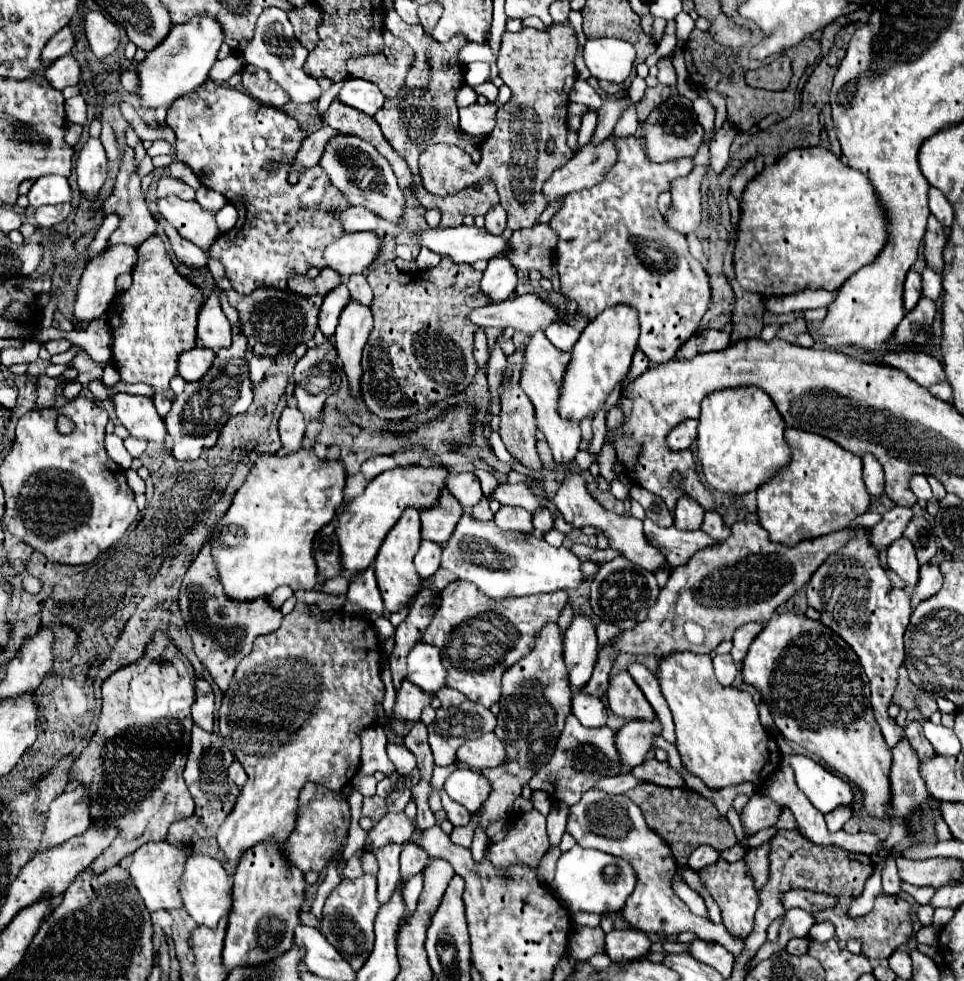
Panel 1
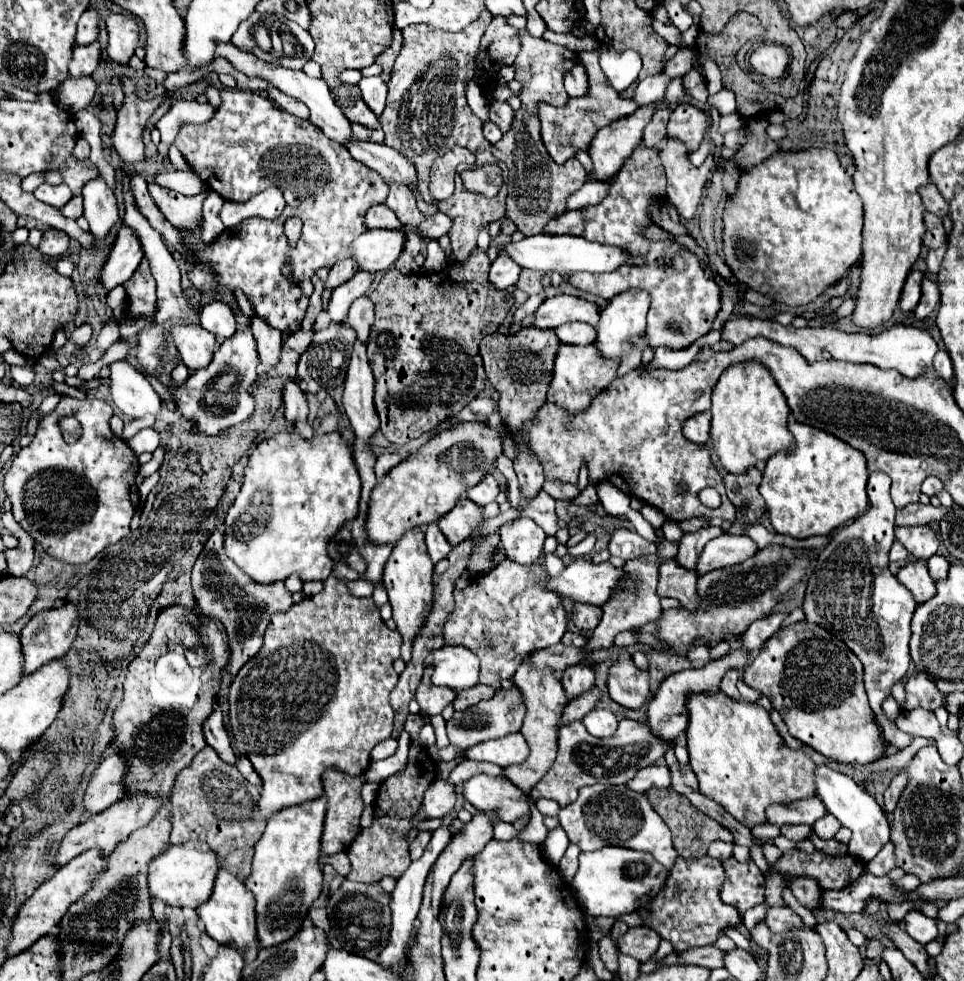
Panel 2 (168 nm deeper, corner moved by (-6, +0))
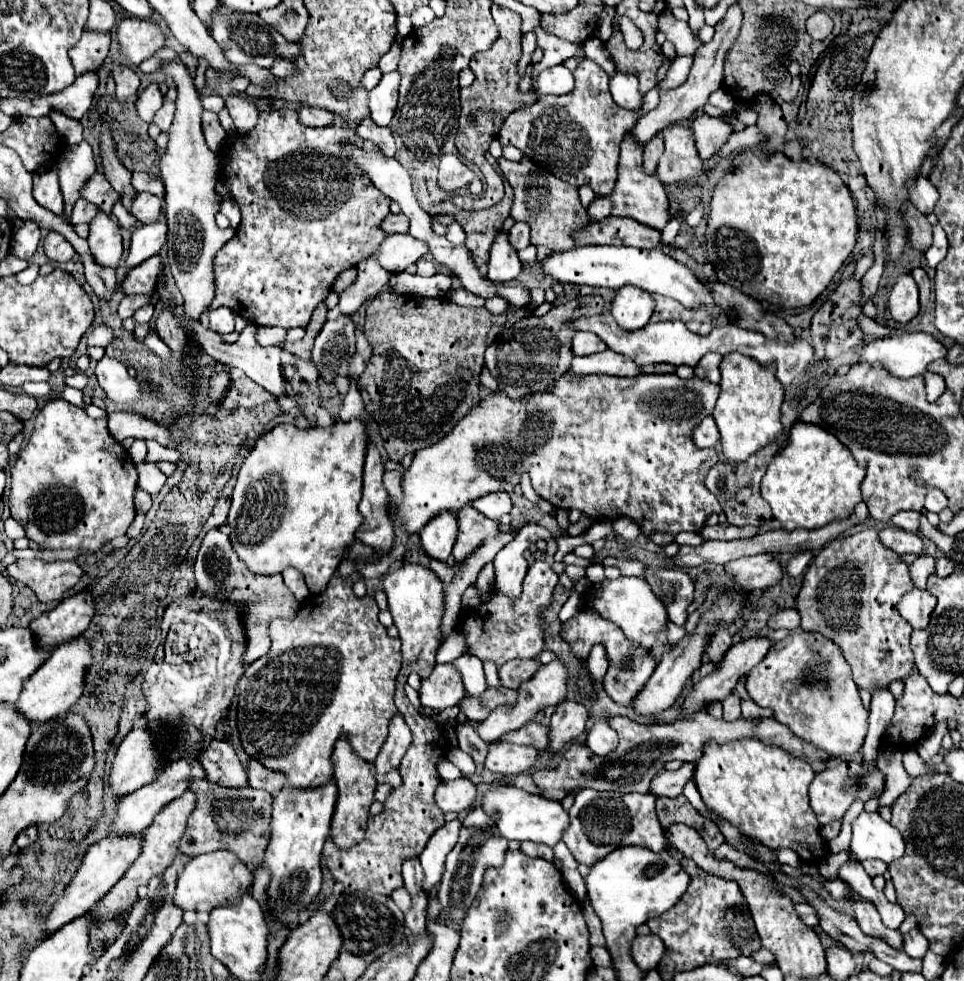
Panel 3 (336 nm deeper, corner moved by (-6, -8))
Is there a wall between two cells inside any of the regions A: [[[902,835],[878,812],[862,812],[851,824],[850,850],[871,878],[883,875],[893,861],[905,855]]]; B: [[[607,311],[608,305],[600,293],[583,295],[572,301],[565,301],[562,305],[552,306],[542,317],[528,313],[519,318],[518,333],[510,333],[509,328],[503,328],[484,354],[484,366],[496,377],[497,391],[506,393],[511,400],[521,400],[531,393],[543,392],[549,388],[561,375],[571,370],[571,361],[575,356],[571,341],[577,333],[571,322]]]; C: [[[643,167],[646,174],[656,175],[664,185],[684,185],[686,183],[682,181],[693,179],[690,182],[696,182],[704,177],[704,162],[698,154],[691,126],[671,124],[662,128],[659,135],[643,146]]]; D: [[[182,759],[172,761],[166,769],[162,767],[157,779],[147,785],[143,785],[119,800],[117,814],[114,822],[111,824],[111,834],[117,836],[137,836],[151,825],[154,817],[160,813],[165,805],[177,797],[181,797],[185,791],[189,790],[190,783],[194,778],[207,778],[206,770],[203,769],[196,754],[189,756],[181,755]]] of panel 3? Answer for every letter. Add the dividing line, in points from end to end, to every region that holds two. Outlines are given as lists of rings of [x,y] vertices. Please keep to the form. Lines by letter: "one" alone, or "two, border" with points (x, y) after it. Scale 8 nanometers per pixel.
A: two, border (860, 861), (878, 858), (888, 866)
B: one
C: two, border (660, 133), (663, 150), (657, 162), (656, 174)
D: one

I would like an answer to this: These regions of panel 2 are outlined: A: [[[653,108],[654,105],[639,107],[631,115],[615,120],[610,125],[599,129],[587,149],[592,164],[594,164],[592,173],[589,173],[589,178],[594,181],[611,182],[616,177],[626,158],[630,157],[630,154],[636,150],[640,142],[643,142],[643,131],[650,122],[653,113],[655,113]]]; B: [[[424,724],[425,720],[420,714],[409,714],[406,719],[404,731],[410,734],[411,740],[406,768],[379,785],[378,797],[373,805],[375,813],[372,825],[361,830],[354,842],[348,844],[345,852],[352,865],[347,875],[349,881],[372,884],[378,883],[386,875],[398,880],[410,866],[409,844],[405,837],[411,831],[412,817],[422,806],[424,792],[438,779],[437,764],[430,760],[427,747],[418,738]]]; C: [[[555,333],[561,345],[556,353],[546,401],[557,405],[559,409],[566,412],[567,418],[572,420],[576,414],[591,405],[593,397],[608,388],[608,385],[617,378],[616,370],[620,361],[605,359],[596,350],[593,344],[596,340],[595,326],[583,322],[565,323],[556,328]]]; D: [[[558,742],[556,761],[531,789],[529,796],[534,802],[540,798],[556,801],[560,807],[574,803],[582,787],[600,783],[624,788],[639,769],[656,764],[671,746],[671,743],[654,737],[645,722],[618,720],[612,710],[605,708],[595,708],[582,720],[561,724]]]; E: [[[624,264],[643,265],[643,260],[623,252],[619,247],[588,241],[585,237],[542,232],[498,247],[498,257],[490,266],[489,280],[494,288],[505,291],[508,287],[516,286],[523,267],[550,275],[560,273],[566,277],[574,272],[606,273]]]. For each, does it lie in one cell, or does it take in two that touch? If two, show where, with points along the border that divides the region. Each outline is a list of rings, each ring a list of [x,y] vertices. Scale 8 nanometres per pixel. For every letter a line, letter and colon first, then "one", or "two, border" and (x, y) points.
A: one
B: one
C: two, border (561, 344), (577, 345), (592, 344)
D: two, border (581, 720), (591, 734), (599, 737), (612, 735), (619, 720)
E: two, border (498, 254), (504, 253), (509, 256), (521, 268)

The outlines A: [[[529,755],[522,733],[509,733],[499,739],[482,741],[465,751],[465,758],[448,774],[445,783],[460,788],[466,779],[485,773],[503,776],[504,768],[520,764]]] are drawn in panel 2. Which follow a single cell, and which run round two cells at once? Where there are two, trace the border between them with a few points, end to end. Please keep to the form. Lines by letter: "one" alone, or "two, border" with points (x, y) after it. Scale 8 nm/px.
A: two, border (465, 758), (492, 762), (503, 768)

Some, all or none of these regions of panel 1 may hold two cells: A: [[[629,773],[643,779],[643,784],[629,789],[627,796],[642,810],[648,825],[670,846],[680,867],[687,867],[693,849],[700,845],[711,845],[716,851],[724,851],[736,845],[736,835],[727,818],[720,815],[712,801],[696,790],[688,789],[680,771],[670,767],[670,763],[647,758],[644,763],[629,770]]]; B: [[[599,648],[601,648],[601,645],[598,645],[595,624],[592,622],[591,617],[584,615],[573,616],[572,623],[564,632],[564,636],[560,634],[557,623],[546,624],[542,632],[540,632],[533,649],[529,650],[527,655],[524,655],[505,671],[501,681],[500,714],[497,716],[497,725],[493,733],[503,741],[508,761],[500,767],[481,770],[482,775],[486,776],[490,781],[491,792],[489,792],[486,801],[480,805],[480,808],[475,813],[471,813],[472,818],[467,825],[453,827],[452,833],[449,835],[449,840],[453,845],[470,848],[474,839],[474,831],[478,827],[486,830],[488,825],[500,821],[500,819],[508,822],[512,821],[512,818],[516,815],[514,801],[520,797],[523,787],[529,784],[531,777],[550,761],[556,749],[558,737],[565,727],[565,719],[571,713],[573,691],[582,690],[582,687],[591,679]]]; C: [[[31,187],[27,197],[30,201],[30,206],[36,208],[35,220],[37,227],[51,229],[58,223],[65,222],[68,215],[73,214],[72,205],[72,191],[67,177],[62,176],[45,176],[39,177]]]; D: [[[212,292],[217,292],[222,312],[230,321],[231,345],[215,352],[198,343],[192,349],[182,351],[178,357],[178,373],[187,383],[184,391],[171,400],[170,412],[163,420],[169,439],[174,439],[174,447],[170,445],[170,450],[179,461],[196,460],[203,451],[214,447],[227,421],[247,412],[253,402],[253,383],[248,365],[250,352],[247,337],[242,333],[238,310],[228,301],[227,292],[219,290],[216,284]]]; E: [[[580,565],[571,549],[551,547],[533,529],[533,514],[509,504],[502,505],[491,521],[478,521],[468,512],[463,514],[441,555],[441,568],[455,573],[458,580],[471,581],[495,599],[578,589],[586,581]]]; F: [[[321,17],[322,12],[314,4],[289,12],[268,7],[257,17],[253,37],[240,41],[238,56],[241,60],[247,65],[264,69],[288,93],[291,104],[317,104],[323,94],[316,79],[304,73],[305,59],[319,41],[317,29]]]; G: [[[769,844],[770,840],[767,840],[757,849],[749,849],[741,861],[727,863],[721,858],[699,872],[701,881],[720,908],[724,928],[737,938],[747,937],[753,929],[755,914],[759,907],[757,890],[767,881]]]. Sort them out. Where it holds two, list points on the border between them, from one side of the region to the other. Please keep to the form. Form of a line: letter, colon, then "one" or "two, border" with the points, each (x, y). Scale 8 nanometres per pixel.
A: two, border (643, 782), (650, 781), (665, 787), (685, 787), (687, 789)
B: two, border (563, 636), (563, 663), (567, 673), (567, 681), (572, 691)
C: two, border (69, 202), (46, 204), (36, 208)
D: two, border (216, 352), (211, 365), (205, 373), (197, 380), (187, 382)
E: two, border (494, 520), (495, 524), (505, 531), (519, 531), (526, 534), (533, 529)
F: two, border (287, 12), (293, 33), (308, 51)
G: two, border (743, 860), (746, 861), (748, 873), (756, 890)

